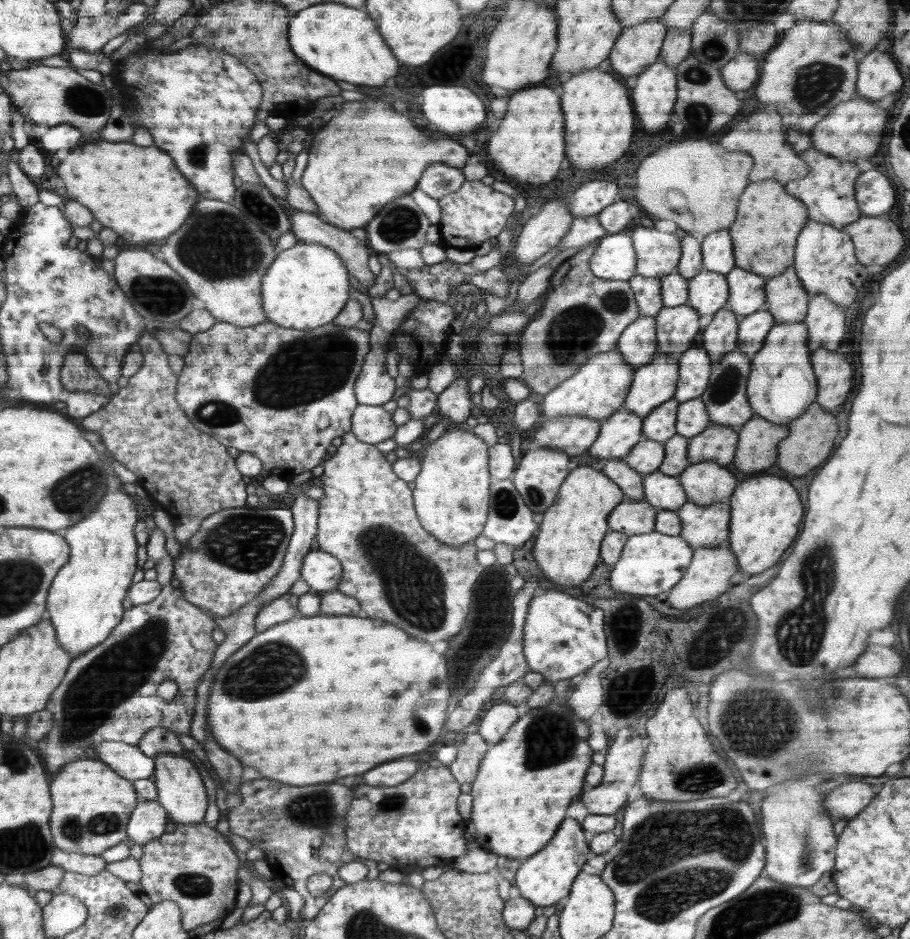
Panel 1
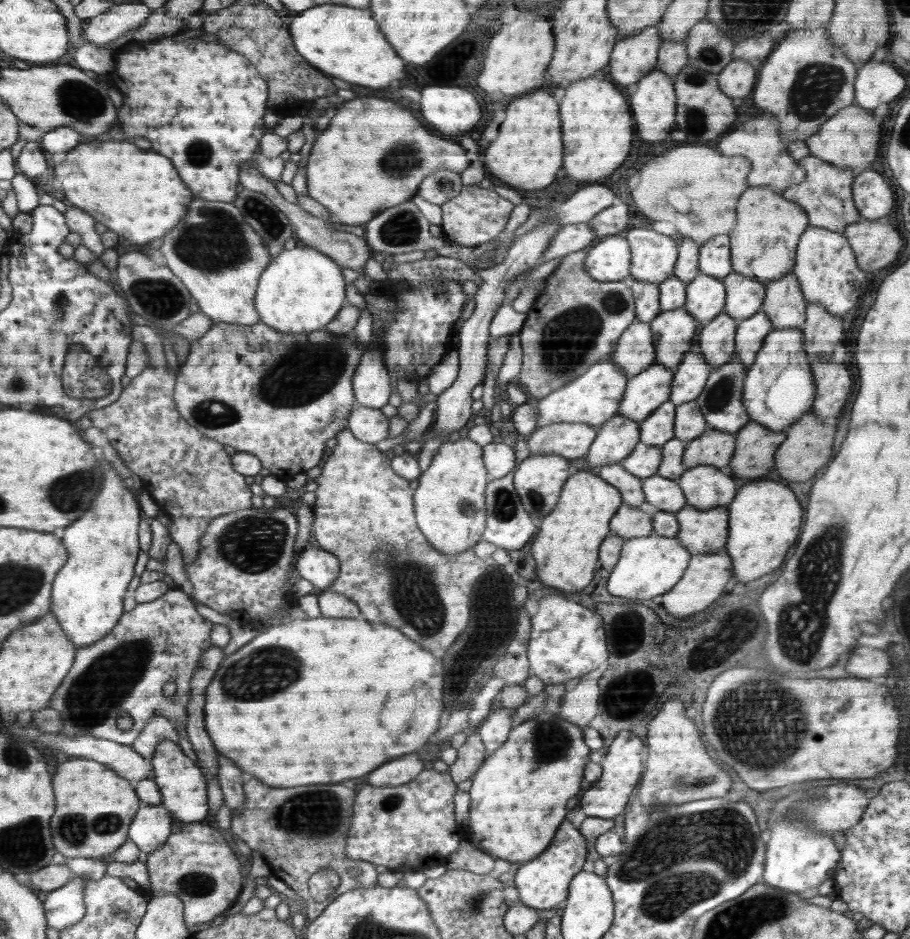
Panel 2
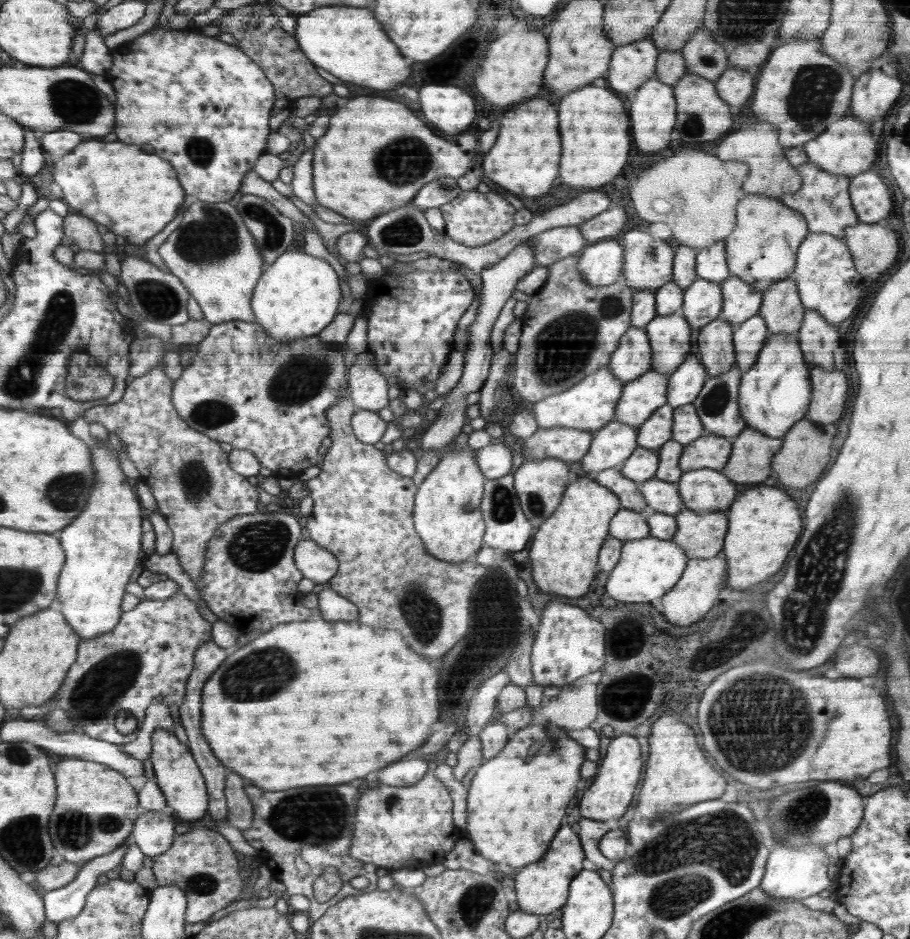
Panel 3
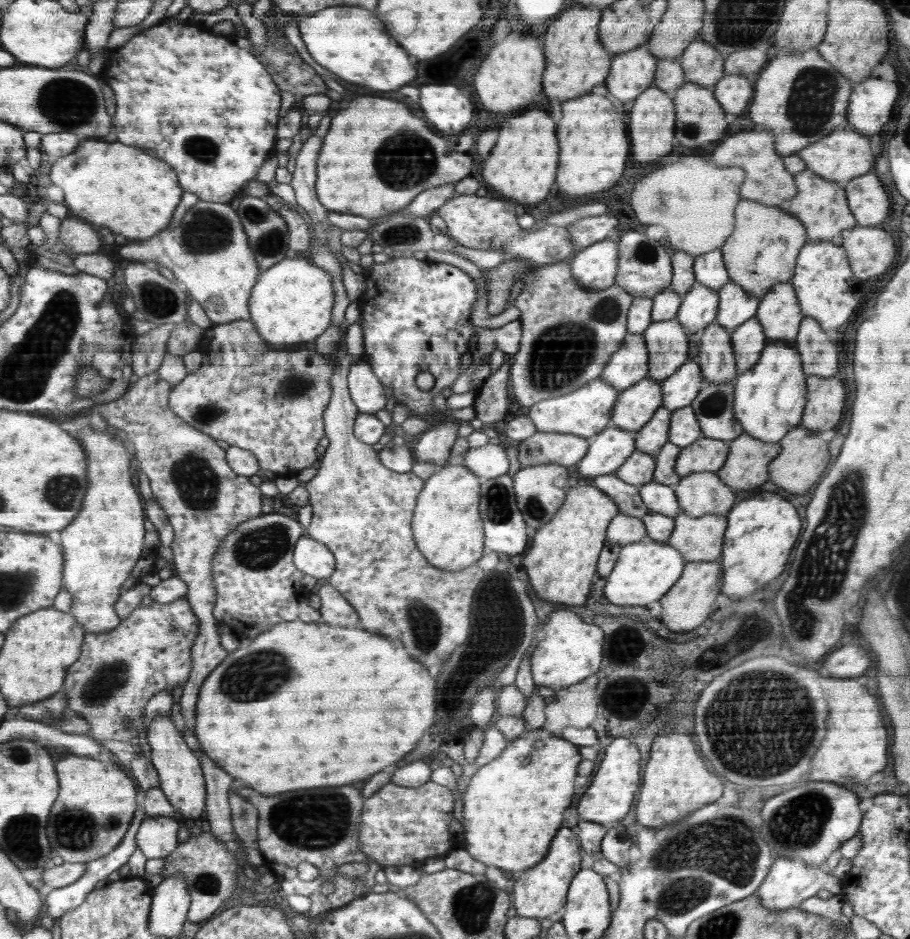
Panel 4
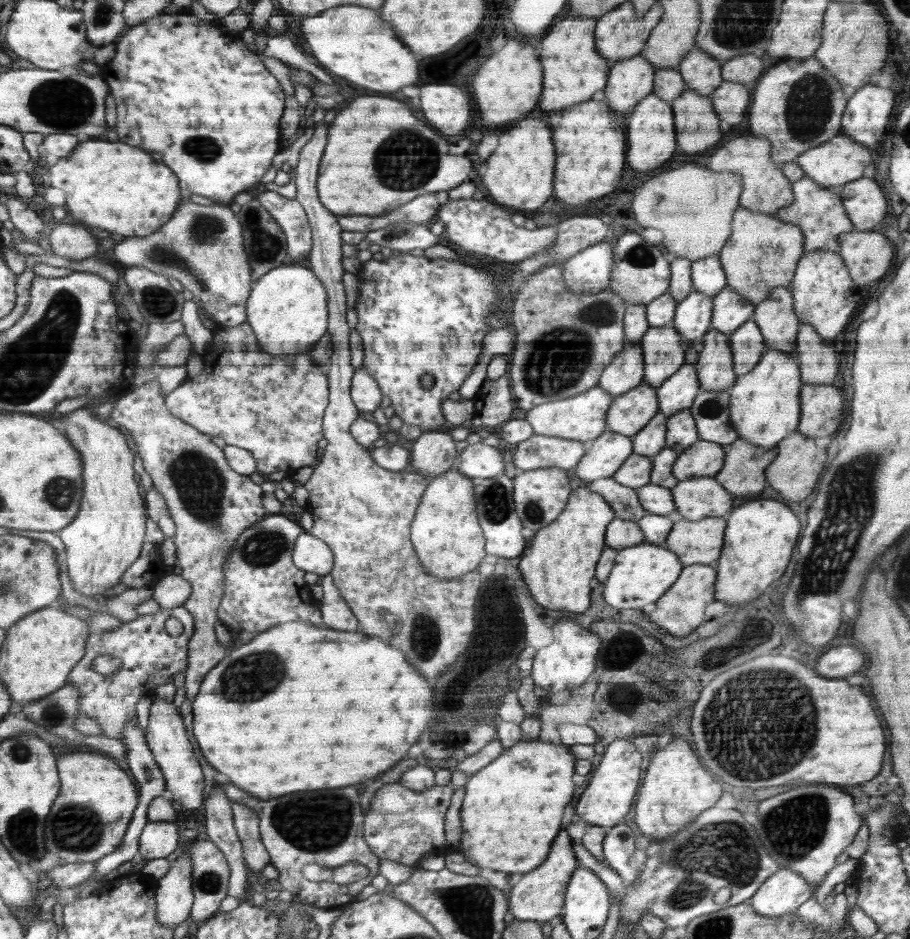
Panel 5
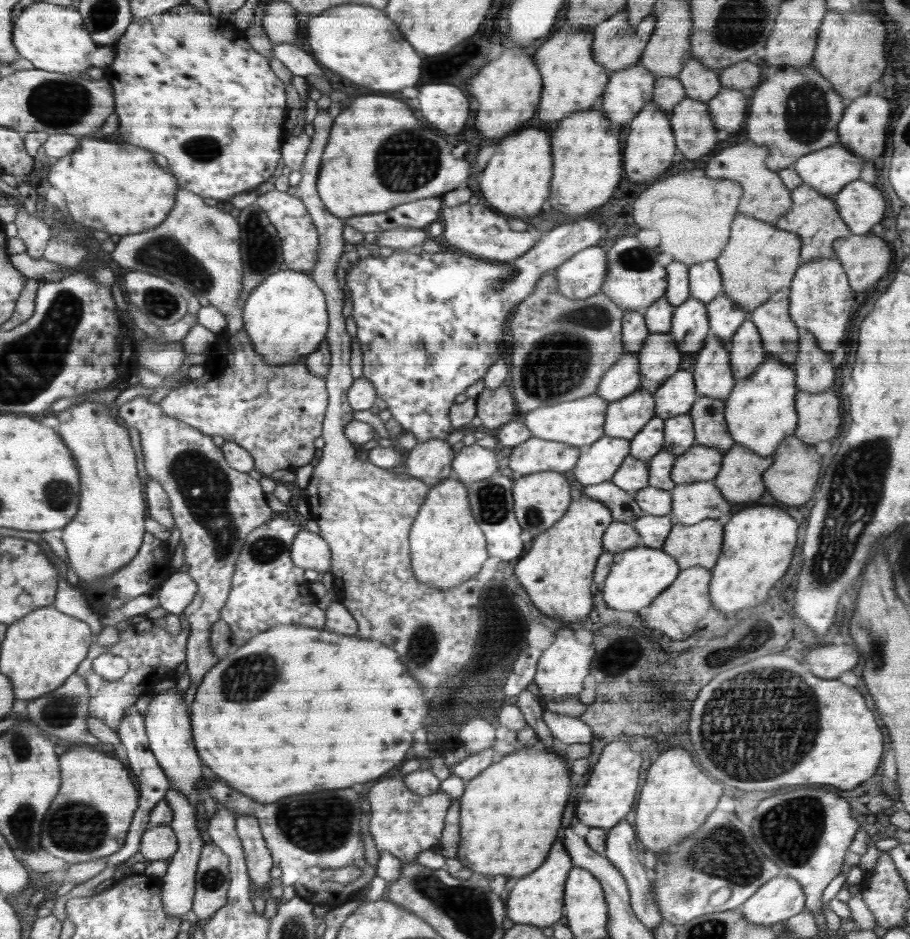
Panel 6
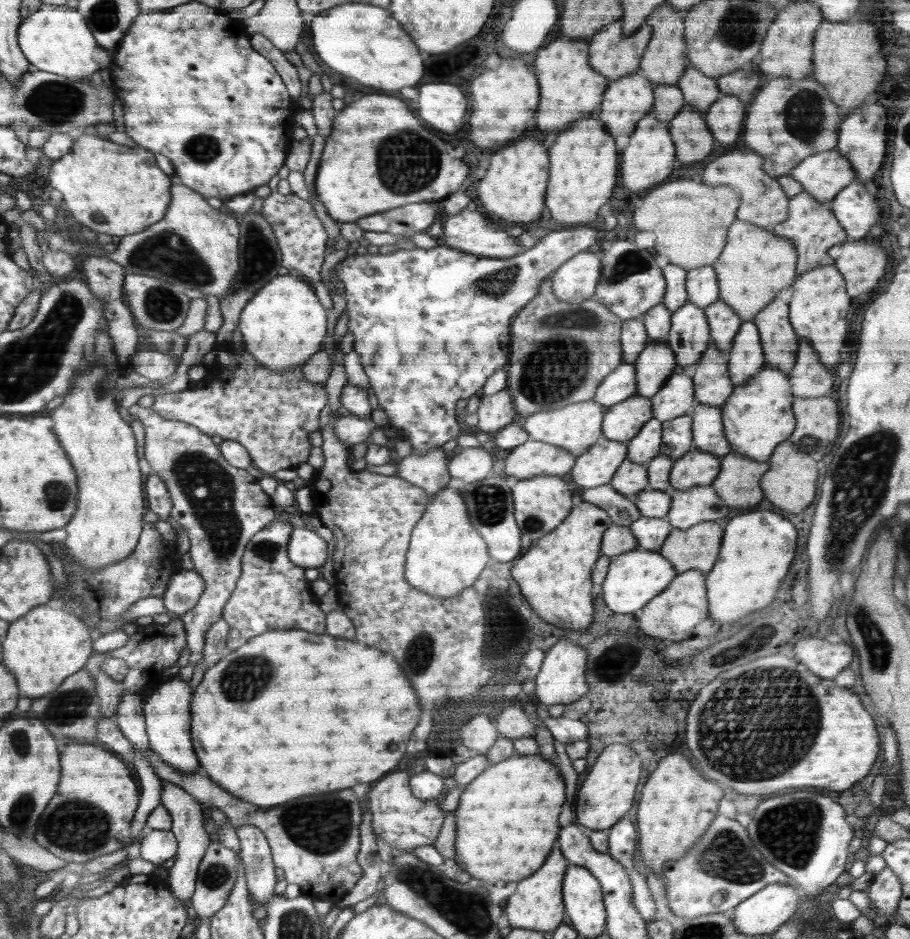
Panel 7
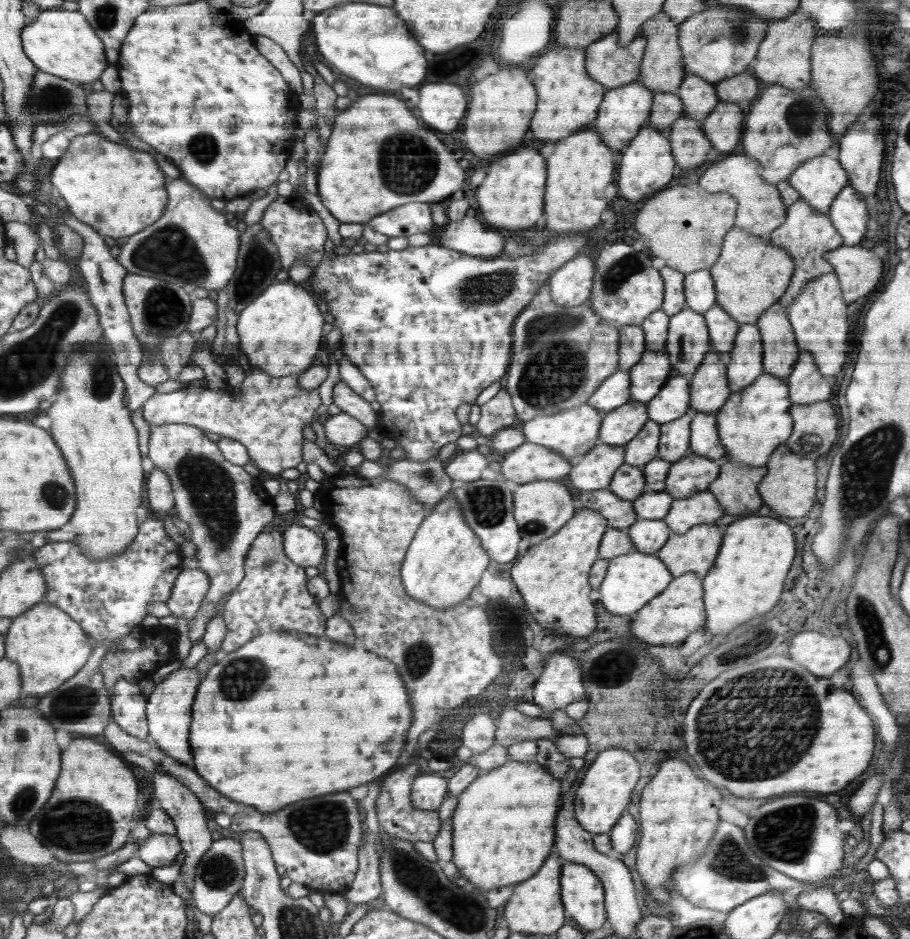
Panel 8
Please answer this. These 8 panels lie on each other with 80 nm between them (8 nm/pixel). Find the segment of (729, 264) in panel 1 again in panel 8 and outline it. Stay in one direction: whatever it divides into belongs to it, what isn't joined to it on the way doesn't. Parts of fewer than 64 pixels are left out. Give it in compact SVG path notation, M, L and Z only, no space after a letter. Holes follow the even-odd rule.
M708 268L685 274L685 306L704 314L716 305L714 280Z

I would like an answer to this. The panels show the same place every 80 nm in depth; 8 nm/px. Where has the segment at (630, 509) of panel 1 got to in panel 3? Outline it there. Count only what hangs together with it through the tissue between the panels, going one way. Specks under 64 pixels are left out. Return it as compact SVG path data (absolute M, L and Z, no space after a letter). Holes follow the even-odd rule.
M621 509L613 517L609 528L609 537L617 538L625 543L646 538L649 535L649 530L647 519L640 512Z

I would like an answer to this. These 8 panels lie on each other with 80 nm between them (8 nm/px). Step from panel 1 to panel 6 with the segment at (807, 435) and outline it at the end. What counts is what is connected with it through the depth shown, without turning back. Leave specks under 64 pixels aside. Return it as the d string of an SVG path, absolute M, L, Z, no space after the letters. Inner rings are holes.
M793 435L784 438L773 454L774 463L763 474L765 490L778 502L784 502L788 506L806 504L816 492L823 456L817 454L815 446L802 443Z

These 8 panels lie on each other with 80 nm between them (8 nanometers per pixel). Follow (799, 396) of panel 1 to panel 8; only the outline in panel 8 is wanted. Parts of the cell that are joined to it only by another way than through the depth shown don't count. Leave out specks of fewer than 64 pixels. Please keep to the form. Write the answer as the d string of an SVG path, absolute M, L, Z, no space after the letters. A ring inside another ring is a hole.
M763 372L737 396L728 398L716 412L720 444L726 451L721 462L732 461L748 466L765 466L773 451L786 443L792 434L794 420L789 410L789 388L786 380Z

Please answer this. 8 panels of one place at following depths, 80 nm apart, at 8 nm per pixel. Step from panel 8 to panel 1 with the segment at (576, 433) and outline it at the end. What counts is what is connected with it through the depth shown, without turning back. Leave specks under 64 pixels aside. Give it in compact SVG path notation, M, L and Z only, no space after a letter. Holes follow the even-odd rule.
M616 348L590 357L578 372L543 396L540 404L542 421L556 417L588 417L604 422L617 412L628 397L636 371Z

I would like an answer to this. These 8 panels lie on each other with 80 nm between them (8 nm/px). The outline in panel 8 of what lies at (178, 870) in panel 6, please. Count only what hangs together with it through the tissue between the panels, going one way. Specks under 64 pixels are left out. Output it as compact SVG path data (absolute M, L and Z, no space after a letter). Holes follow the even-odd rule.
M154 773L152 798L156 806L166 811L166 814L173 820L176 836L181 842L181 849L186 854L184 863L180 869L180 875L176 883L177 887L187 893L186 890L192 890L195 885L196 870L198 864L201 862L201 857L208 852L210 845L213 844L210 838L210 832L206 828L206 816L202 810L200 799L185 785L185 783L178 782L177 778L166 773Z

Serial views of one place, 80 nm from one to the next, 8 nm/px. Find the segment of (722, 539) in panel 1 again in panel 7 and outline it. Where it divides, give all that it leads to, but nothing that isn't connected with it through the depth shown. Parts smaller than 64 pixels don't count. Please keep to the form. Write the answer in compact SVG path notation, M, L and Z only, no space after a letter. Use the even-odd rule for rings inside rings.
M706 521L688 530L674 528L658 551L678 566L678 574L697 569L708 574L718 561L724 525L720 521Z

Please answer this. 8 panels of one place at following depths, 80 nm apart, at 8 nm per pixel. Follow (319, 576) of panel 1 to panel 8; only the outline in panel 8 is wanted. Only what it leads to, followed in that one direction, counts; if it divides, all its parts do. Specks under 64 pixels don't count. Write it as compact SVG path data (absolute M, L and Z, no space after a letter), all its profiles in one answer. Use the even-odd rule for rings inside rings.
M291 525L284 531L285 554L297 566L316 567L324 558L324 540L304 525Z

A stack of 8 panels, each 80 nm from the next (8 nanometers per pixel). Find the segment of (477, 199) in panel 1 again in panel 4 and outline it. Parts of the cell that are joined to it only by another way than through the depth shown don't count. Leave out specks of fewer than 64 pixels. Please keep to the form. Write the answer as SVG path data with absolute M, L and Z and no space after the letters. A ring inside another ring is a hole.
M472 195L451 198L446 204L434 211L448 229L447 235L458 244L478 250L503 248L508 259L523 258L530 260L534 267L549 265L571 258L575 254L572 237L565 227L546 225L540 230L524 234L513 212L513 203L506 199Z

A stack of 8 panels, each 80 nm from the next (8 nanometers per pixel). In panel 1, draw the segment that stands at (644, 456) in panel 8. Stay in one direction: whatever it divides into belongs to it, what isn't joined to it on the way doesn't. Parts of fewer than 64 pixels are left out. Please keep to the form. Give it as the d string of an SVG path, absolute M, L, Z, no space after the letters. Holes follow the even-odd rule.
M674 397L657 406L644 419L644 438L656 442L666 442L677 434L677 408L680 402Z

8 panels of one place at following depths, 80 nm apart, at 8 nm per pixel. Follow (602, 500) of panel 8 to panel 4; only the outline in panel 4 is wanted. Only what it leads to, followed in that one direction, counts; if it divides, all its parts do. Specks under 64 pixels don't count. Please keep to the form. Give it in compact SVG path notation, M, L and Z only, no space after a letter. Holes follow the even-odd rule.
M615 473L593 477L592 484L594 487L601 488L617 503L619 512L640 519L650 512L639 495L639 487L624 483L624 480L620 480Z

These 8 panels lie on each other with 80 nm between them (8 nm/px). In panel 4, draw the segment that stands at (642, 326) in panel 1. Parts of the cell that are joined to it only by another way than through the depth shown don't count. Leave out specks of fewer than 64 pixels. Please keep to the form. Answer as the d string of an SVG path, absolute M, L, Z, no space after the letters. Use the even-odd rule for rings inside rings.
M628 334L624 344L605 366L602 377L620 392L636 385L649 374L649 351L642 334Z

